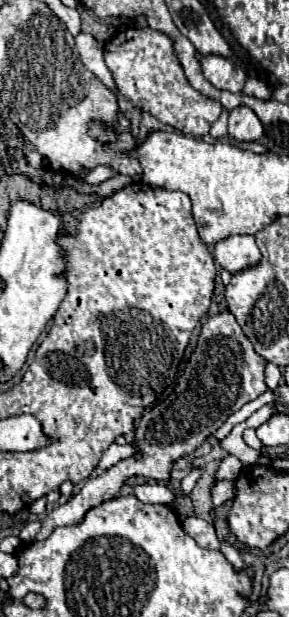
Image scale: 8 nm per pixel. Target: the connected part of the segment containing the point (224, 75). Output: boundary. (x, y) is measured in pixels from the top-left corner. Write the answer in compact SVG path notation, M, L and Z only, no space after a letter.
M204 56L202 60L202 72L206 80L218 88L218 90L228 90L228 92L242 92L244 82L246 82L246 70L230 62L228 58L222 56Z

